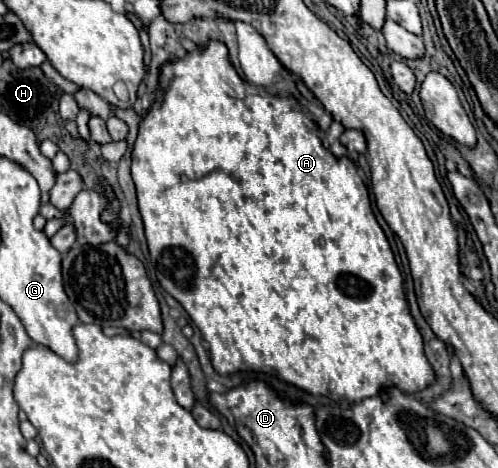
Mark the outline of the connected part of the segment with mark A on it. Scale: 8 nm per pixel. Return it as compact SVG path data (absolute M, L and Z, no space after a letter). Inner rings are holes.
M211 41L207 43L205 47L199 47L197 51L189 51L183 59L175 59L167 65L161 67L161 73L159 73L159 81L161 77L169 77L173 75L173 79L169 81L169 87L165 89L163 93L163 99L155 105L149 107L149 111L145 113L145 117L141 119L139 123L139 135L135 139L135 145L133 145L133 153L131 153L131 175L133 175L133 181L135 181L135 187L137 187L137 201L139 201L139 213L143 217L143 225L145 225L145 237L147 237L147 245L149 245L149 255L151 259L155 261L157 265L157 279L161 283L161 287L171 295L175 297L183 309L189 313L189 317L193 319L193 323L199 327L203 339L207 341L209 345L209 351L211 351L211 361L213 361L213 367L215 371L219 371L221 375L227 375L227 373L233 373L233 371L259 371L259 373L267 373L267 375L277 375L279 379L287 381L287 383L293 383L309 393L315 393L315 395L327 395L331 399L347 399L351 403L355 401L361 401L361 399L367 399L367 397L373 397L373 395L379 395L381 387L389 387L389 385L395 385L399 387L401 391L405 393L415 393L427 385L433 383L433 369L423 353L423 339L421 339L421 333L417 331L415 327L415 321L409 313L409 305L405 301L405 293L403 293L403 277L397 263L393 251L391 251L391 245L381 229L381 225L377 223L373 211L371 211L371 201L369 201L369 191L365 187L365 183L361 181L361 177L357 175L357 169L353 165L353 161L349 159L335 159L331 155L331 151L327 151L319 139L319 131L317 131L317 125L303 113L297 109L297 101L295 97L281 97L281 95L251 95L247 93L245 85L243 85L243 79L237 75L231 59L229 59L229 51L227 51L227 45L225 43L219 43L219 41Z

